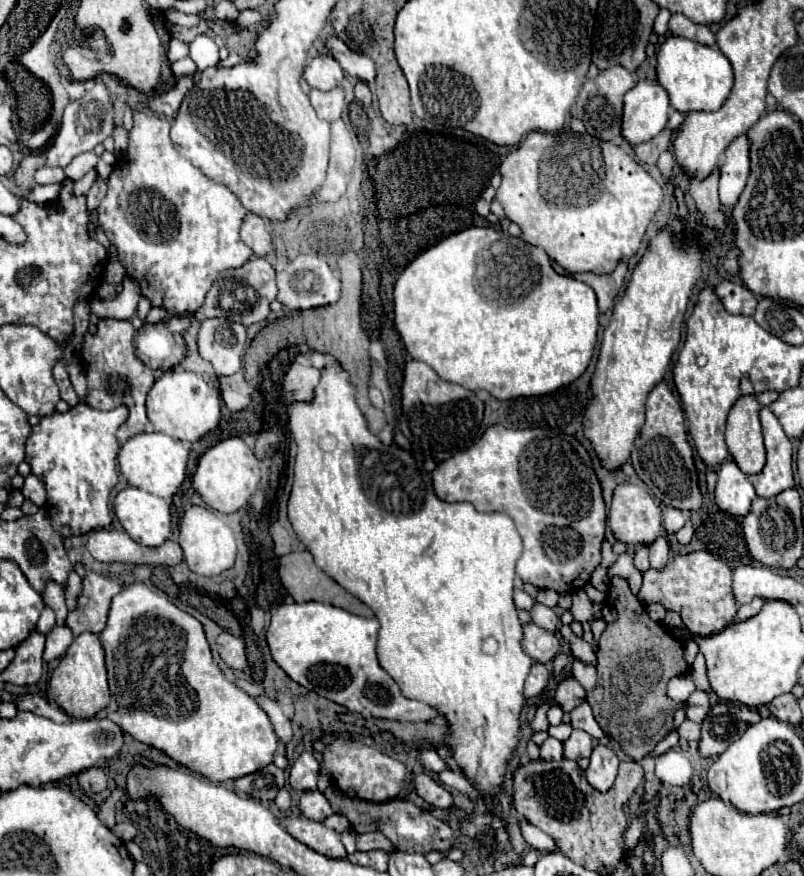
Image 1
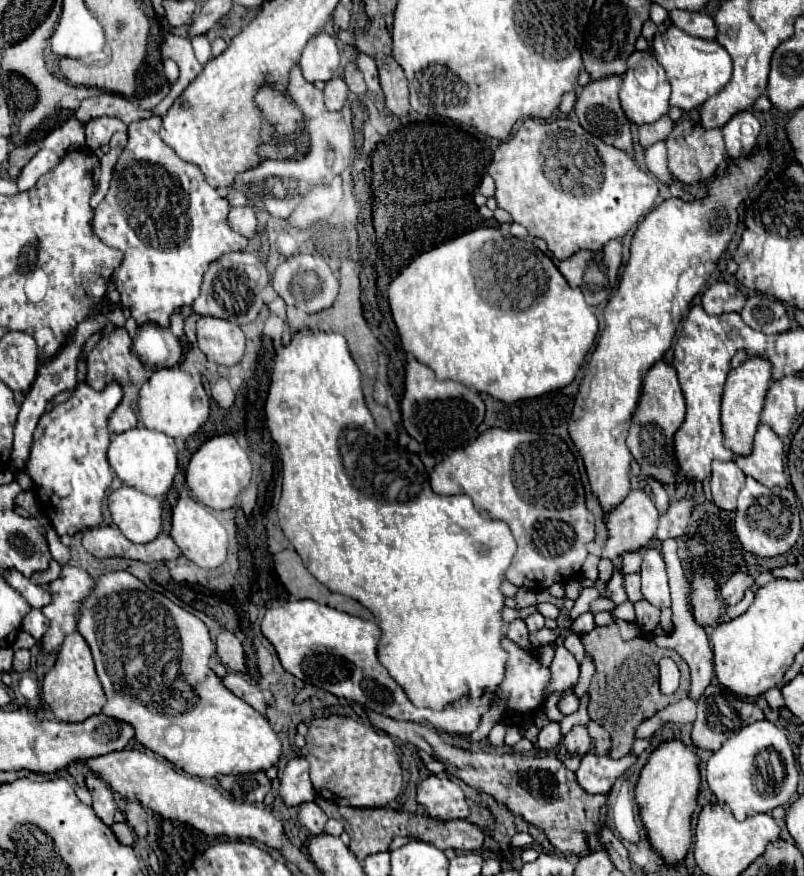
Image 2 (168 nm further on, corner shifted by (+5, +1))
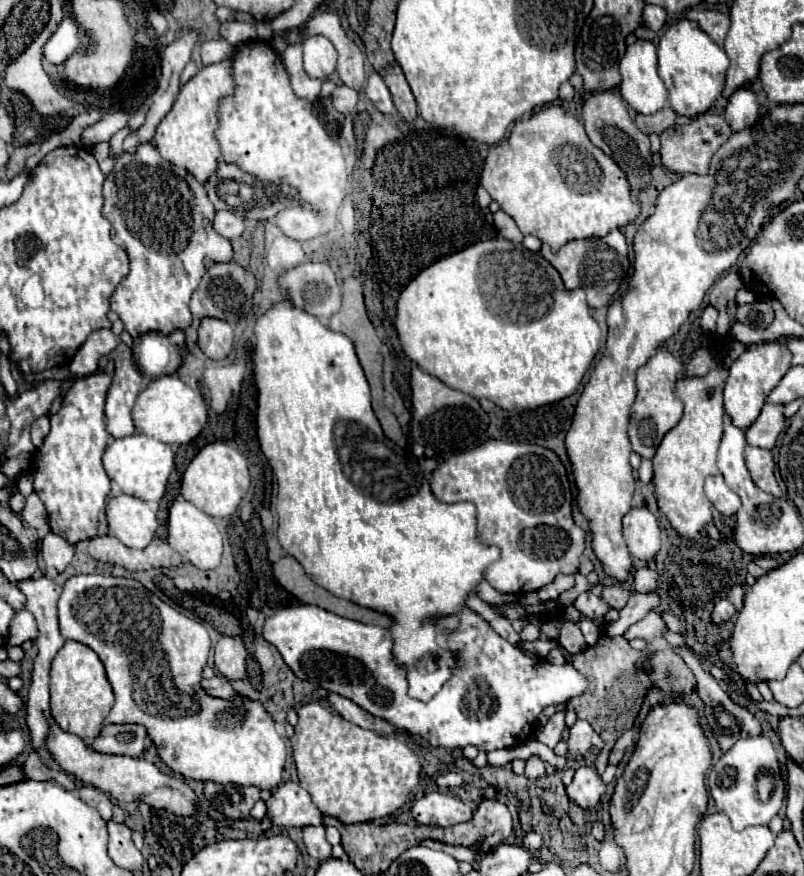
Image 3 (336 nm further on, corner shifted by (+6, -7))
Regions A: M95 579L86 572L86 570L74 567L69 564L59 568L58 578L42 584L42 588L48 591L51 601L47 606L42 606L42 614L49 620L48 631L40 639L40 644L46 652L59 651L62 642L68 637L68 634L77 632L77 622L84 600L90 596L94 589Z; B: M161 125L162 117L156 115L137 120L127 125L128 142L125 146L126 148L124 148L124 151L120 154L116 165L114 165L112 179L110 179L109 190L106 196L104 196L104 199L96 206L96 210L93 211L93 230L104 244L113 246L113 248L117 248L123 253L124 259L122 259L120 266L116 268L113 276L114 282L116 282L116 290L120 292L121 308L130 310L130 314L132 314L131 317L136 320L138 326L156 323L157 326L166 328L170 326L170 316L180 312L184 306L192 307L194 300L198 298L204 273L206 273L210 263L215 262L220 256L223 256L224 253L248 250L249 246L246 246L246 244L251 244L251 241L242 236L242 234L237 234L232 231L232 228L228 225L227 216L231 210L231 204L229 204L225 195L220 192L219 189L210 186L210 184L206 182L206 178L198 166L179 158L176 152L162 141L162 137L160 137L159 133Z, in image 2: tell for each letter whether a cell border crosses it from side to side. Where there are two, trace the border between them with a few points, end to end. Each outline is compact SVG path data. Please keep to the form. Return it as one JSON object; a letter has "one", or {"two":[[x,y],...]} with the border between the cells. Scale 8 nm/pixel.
{"A":"one","B":"one"}

